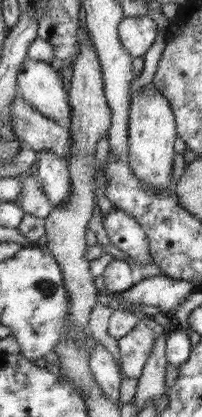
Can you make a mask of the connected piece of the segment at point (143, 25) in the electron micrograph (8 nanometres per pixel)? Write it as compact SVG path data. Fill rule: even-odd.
M127 17L120 26L123 47L131 57L140 58L154 46L157 40L157 23L148 17Z

